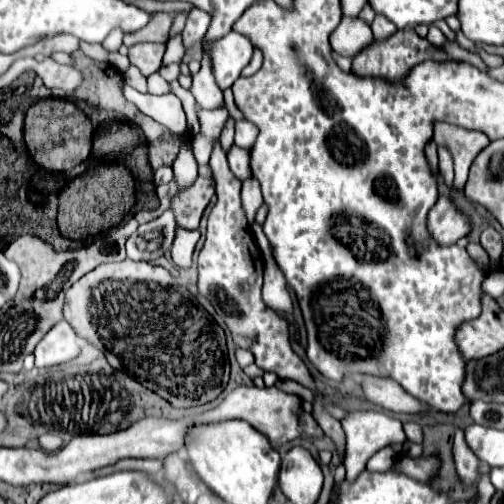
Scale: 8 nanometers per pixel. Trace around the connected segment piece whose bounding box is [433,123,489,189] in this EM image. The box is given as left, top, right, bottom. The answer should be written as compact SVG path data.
M435 123L433 127L435 135L433 141L437 145L447 145L449 151L453 153L453 161L455 161L455 187L461 189L467 181L469 175L469 167L475 159L475 155L487 147L489 139L485 133L479 131L467 131L463 127L455 127L449 123Z

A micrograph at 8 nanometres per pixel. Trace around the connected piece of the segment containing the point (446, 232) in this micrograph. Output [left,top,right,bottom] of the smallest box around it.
[427,197,471,245]

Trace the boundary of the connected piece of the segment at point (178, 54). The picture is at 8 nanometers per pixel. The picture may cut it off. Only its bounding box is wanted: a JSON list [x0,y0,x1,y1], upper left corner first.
[163,37,185,65]

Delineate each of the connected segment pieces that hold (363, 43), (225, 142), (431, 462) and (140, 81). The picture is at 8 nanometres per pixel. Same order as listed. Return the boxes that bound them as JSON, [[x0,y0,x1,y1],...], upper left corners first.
[[331,17,373,57],[221,119,235,153],[393,455,439,481],[125,65,148,93]]

